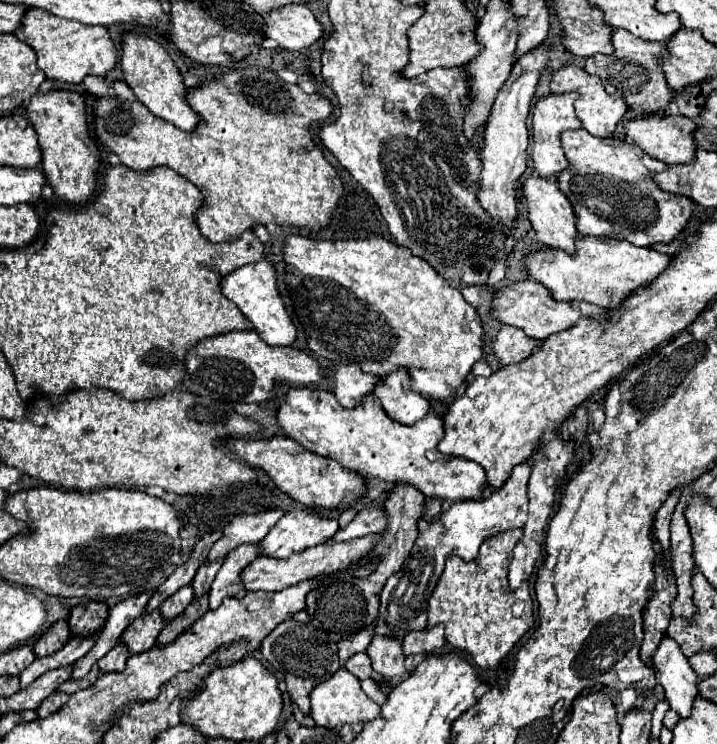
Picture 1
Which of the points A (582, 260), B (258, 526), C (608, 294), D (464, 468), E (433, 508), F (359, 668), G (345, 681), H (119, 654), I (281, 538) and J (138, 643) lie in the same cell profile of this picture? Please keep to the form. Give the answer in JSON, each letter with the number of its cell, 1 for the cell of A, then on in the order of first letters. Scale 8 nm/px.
{"A":1,"B":2,"C":1,"D":3,"E":4,"F":5,"G":6,"H":7,"I":8,"J":9}

